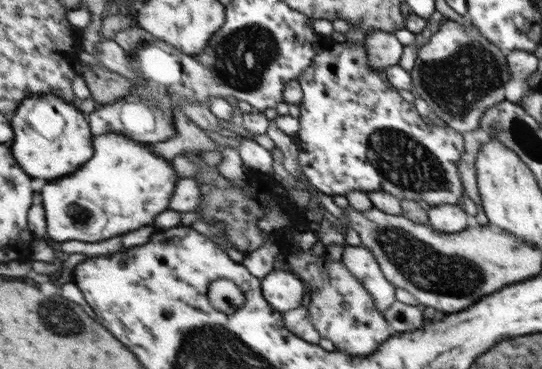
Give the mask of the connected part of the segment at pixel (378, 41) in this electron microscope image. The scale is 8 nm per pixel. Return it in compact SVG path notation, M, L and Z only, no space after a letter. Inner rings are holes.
M373 29L364 39L369 67L383 69L398 64L403 45L397 41L393 33Z

